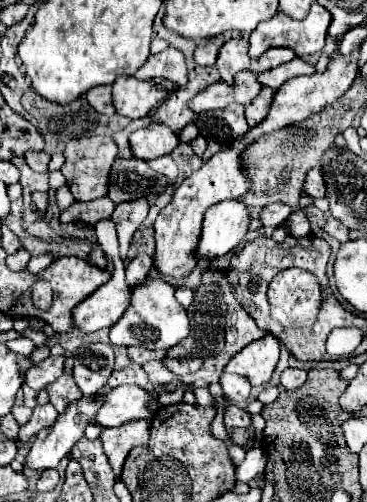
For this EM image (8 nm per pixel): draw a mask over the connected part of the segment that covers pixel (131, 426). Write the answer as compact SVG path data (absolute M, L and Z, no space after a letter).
M136 420L125 423L121 427L105 427L101 433L103 449L109 457L109 463L115 471L115 479L121 481L123 463L133 447L147 445L150 437L150 422Z

